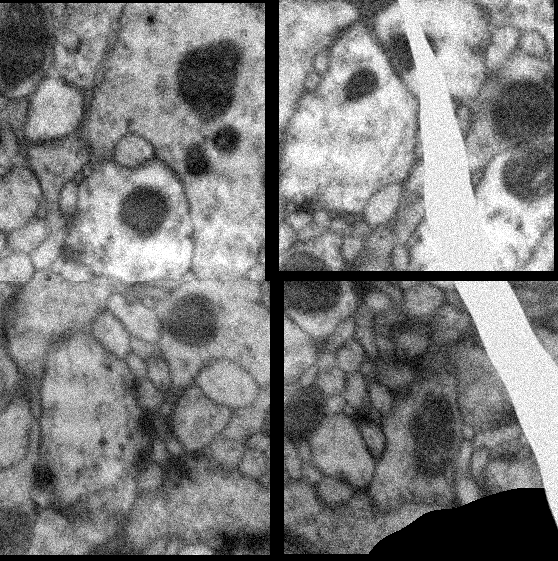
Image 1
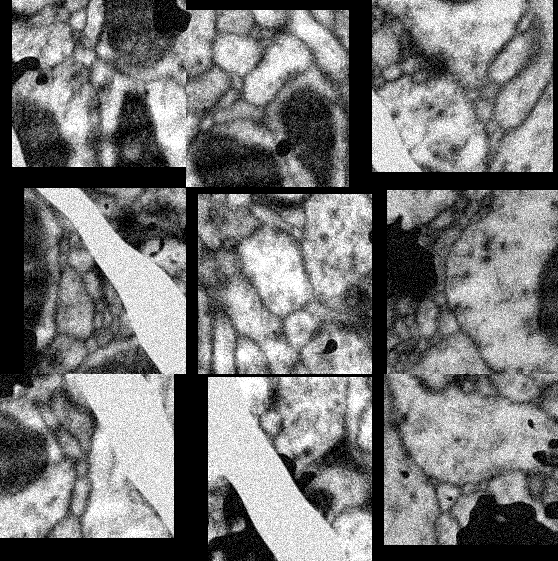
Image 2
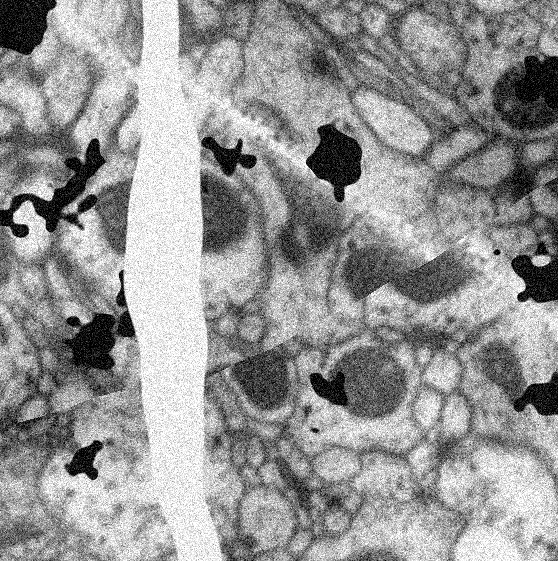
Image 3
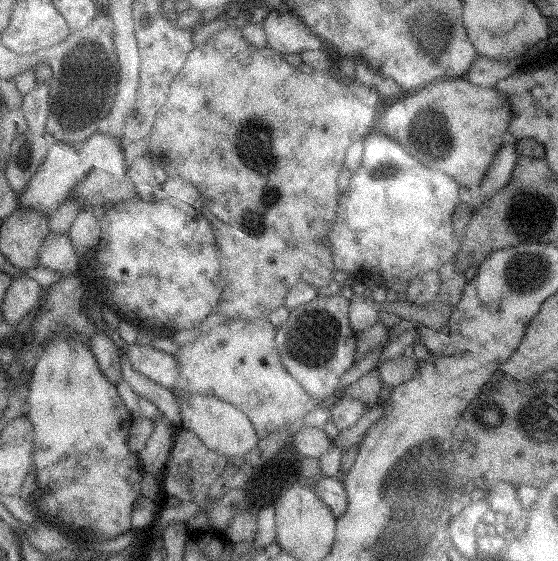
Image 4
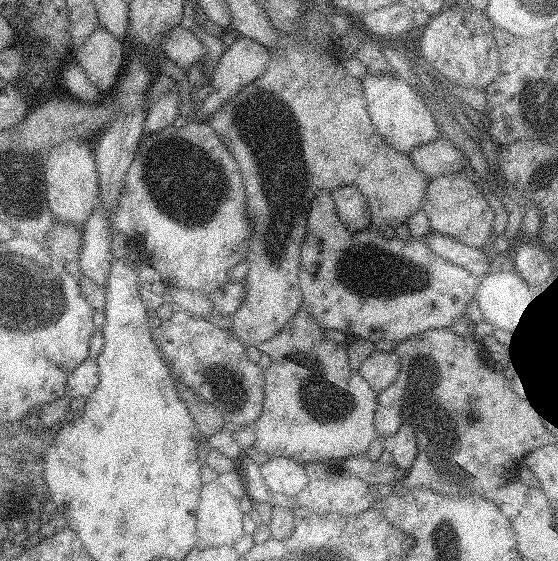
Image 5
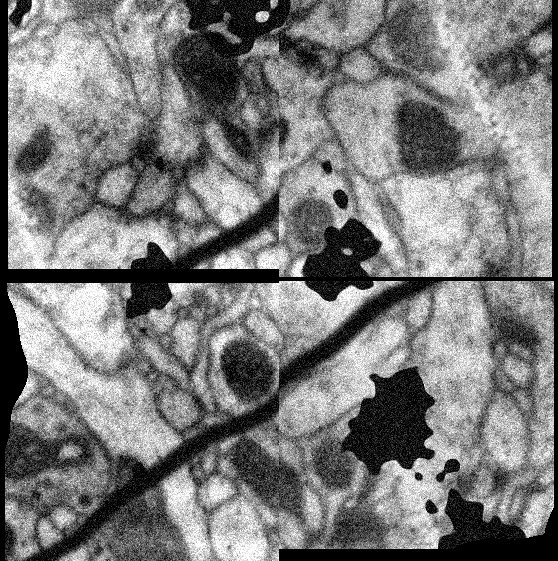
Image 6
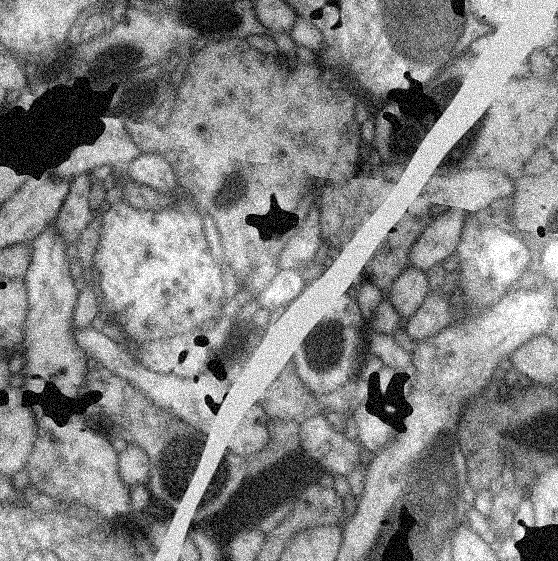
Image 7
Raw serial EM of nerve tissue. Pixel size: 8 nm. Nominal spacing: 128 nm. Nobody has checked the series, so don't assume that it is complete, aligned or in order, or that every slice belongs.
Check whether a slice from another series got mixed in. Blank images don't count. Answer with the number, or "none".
none

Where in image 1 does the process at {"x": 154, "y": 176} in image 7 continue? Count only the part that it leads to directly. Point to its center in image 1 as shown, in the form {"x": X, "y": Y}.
{"x": 131, "y": 151}

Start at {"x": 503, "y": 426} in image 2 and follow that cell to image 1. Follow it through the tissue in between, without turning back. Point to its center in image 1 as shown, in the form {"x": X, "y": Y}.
{"x": 135, "y": 227}

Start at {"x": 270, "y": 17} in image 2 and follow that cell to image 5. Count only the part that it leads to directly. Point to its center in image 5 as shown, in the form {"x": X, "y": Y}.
{"x": 215, "y": 8}

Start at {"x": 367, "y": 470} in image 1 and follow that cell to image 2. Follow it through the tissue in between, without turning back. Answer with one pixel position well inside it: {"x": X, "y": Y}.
{"x": 75, "y": 315}

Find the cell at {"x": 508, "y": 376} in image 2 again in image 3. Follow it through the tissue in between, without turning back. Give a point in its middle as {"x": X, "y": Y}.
{"x": 513, "y": 239}

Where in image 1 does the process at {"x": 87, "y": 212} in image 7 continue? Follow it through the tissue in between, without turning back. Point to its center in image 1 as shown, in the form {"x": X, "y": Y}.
{"x": 23, "y": 241}

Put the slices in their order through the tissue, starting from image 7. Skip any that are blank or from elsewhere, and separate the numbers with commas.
7, 6, 4, 1, 3, 5, 2

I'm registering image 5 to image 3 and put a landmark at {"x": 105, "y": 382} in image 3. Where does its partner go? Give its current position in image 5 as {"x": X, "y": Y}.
{"x": 159, "y": 358}

